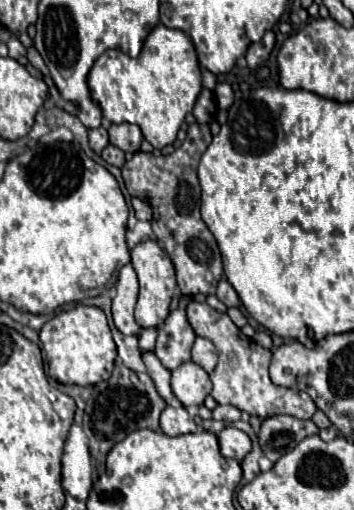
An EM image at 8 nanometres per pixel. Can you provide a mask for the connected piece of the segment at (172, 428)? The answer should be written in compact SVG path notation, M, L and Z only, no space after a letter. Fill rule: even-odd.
M170 405L160 415L160 427L170 437L196 431L196 423L190 417L190 413L186 411L186 407L170 407Z

